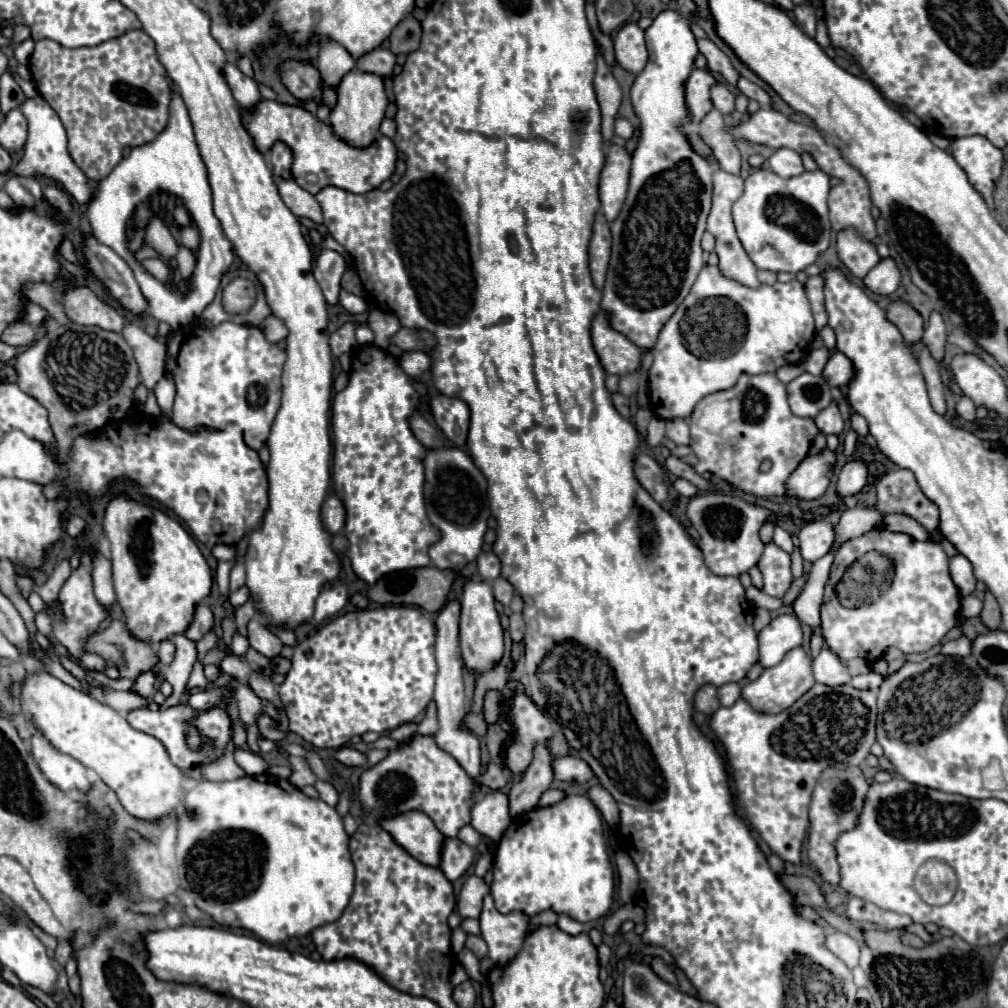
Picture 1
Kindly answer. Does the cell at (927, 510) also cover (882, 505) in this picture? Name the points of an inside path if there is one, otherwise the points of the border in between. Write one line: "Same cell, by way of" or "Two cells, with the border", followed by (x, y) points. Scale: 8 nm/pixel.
Same cell, by way of (913, 511), (899, 505)

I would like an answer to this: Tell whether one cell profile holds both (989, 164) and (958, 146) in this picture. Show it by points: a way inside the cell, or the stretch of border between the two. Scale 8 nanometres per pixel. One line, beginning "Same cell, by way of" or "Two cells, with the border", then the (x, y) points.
Same cell, by way of (977, 147)

